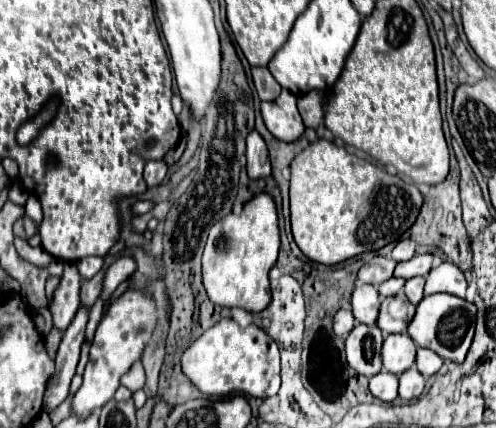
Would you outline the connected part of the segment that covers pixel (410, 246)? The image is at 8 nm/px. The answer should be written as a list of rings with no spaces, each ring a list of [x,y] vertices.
[[[401,240],[401,242],[393,248],[391,258],[393,258],[395,262],[409,260],[409,258],[413,258],[413,256],[415,256],[415,248],[417,248],[417,244],[415,244],[413,240]]]

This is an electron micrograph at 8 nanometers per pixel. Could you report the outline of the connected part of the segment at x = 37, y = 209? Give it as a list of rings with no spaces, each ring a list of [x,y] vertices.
[[[31,196],[31,198],[27,200],[25,214],[27,214],[27,216],[31,216],[35,222],[41,222],[41,204],[39,204],[39,200],[37,200],[35,196]]]

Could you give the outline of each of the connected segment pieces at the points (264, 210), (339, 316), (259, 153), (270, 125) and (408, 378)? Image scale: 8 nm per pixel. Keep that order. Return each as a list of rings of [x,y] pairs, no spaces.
[[[263,192],[247,202],[241,214],[229,214],[215,222],[203,252],[203,286],[213,304],[225,308],[243,308],[259,314],[271,302],[269,270],[279,252],[279,224],[273,198]]]
[[[341,308],[333,318],[333,330],[337,336],[347,336],[355,328],[355,318],[349,308]]]
[[[255,130],[247,136],[247,174],[251,180],[261,180],[261,178],[271,176],[267,146]]]
[[[283,90],[277,100],[261,102],[261,114],[267,130],[283,142],[295,142],[305,130],[295,100],[295,94]]]
[[[411,366],[407,372],[403,372],[399,376],[399,398],[403,398],[403,400],[419,398],[423,394],[425,382],[427,380],[423,378],[423,374],[415,366]]]

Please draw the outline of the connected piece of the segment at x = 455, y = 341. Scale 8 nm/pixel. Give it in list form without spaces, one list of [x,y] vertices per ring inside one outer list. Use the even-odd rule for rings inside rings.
[[[431,294],[419,302],[415,318],[409,324],[407,334],[415,340],[417,346],[429,348],[429,350],[437,352],[439,356],[443,356],[445,360],[459,364],[465,360],[467,350],[469,350],[471,340],[473,340],[475,312],[477,312],[475,304],[471,304],[463,298],[457,298],[451,294]]]

